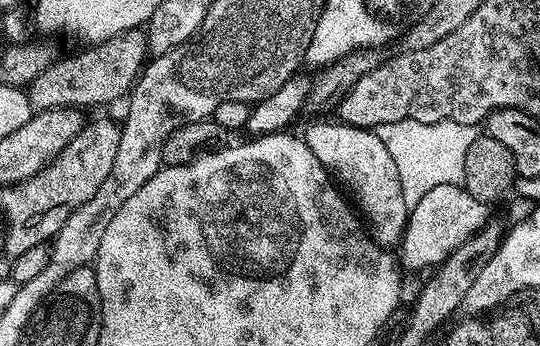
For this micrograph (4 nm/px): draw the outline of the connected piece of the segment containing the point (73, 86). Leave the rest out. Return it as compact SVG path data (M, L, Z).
M142 28L124 31L114 38L95 41L79 54L59 57L51 66L44 68L26 90L31 111L51 110L65 106L106 106L117 98L125 99L133 90L139 74L148 61L146 31Z

